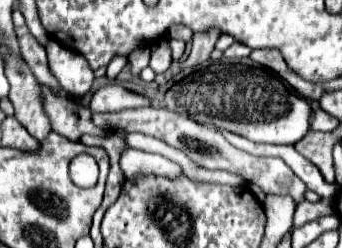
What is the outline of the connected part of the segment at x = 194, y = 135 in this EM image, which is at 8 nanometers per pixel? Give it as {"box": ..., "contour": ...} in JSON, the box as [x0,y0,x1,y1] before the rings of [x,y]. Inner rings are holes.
{"box":[91,107,307,203],"contour":[[[147,107],[147,109],[127,109],[127,111],[119,111],[119,113],[93,113],[91,119],[101,129],[123,127],[127,131],[139,131],[145,135],[153,135],[153,137],[165,141],[167,145],[181,149],[197,165],[201,165],[205,169],[221,169],[221,171],[235,173],[235,175],[243,177],[247,183],[257,185],[265,195],[287,195],[295,203],[301,203],[305,199],[305,191],[307,191],[305,183],[291,171],[291,167],[283,159],[253,157],[245,151],[239,151],[221,135],[221,131],[207,127],[207,125],[199,125],[193,119],[187,119],[187,115],[175,115],[173,111],[167,111],[167,109]]]}

